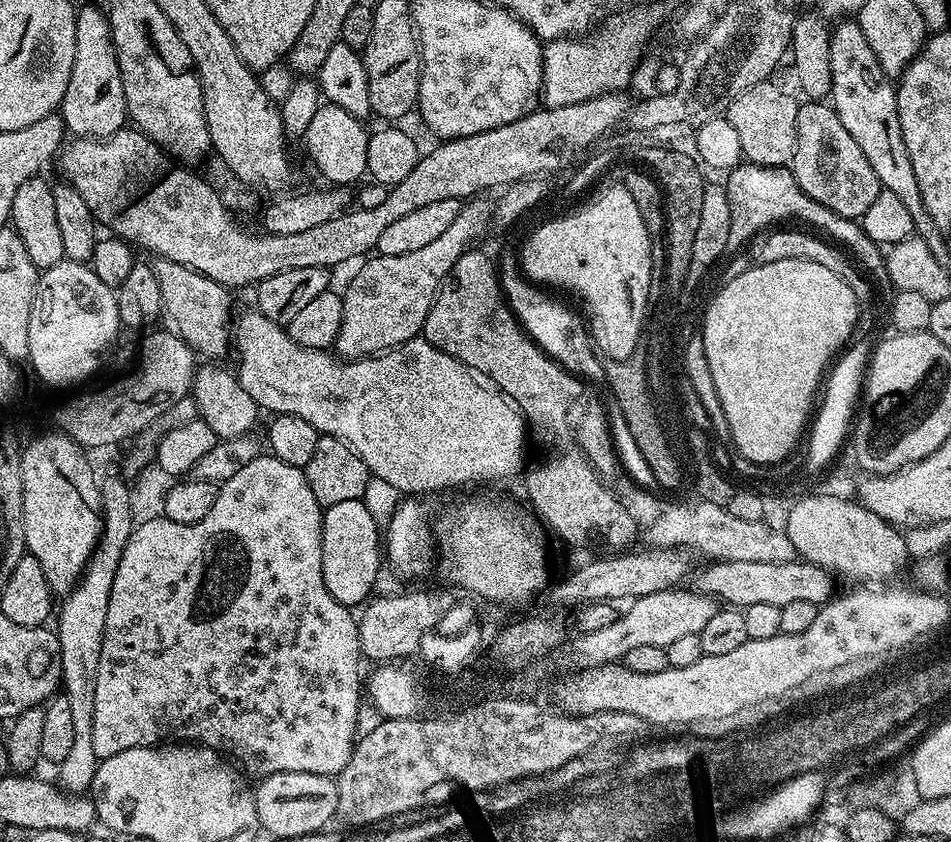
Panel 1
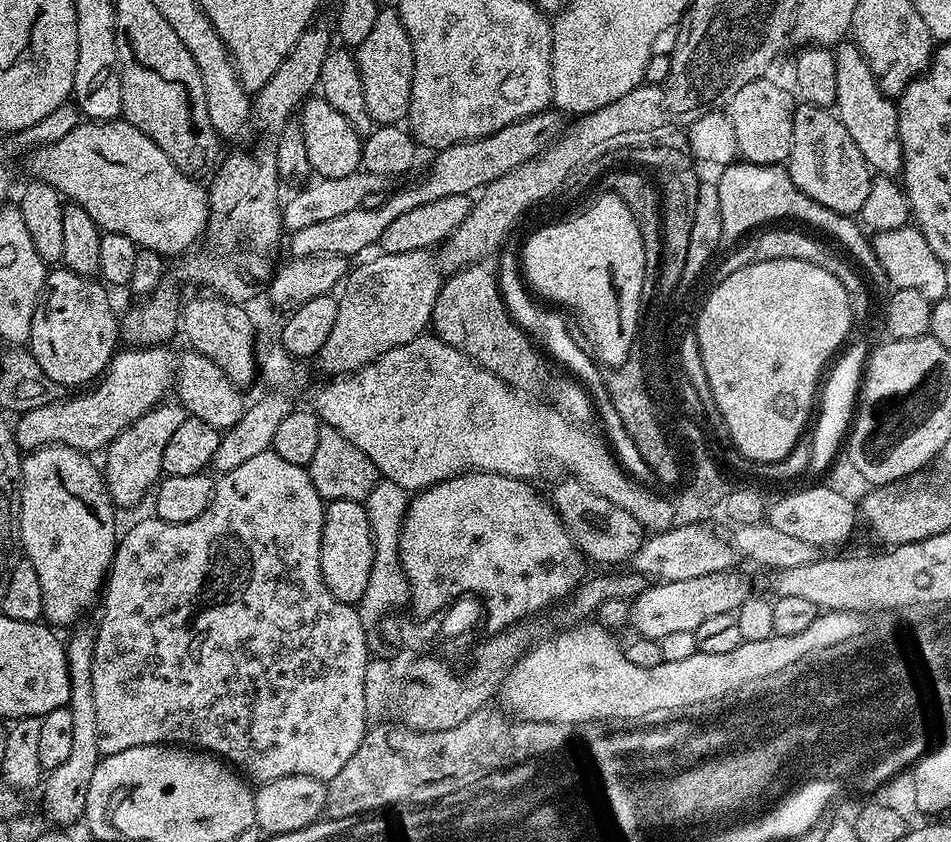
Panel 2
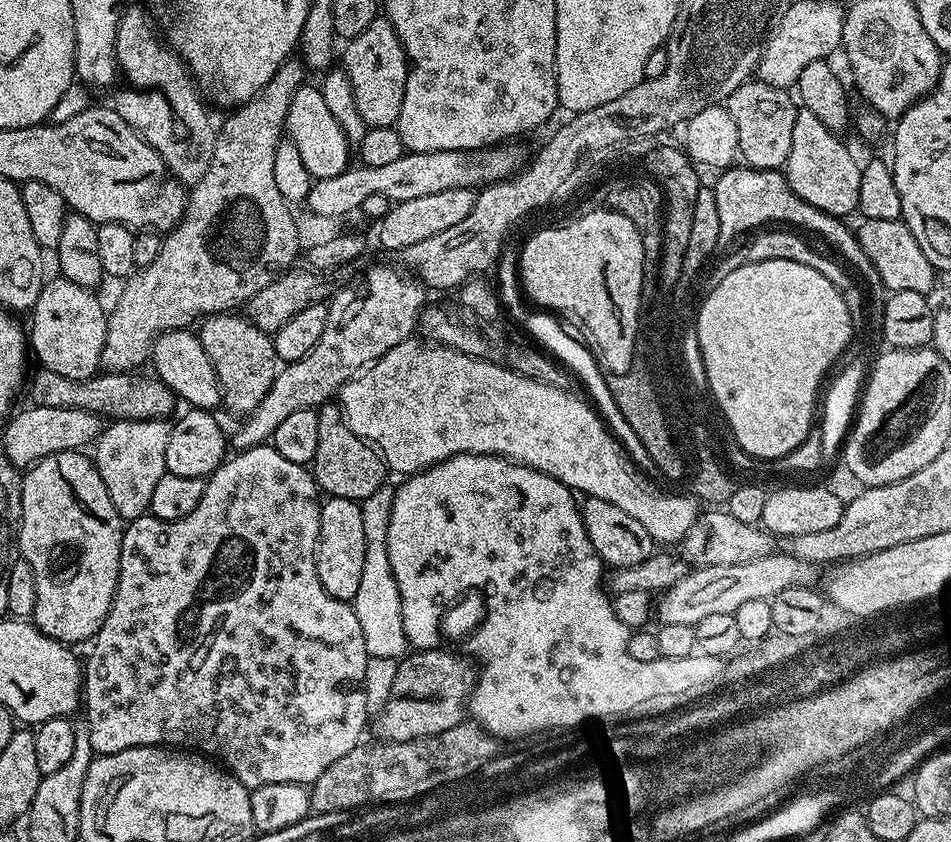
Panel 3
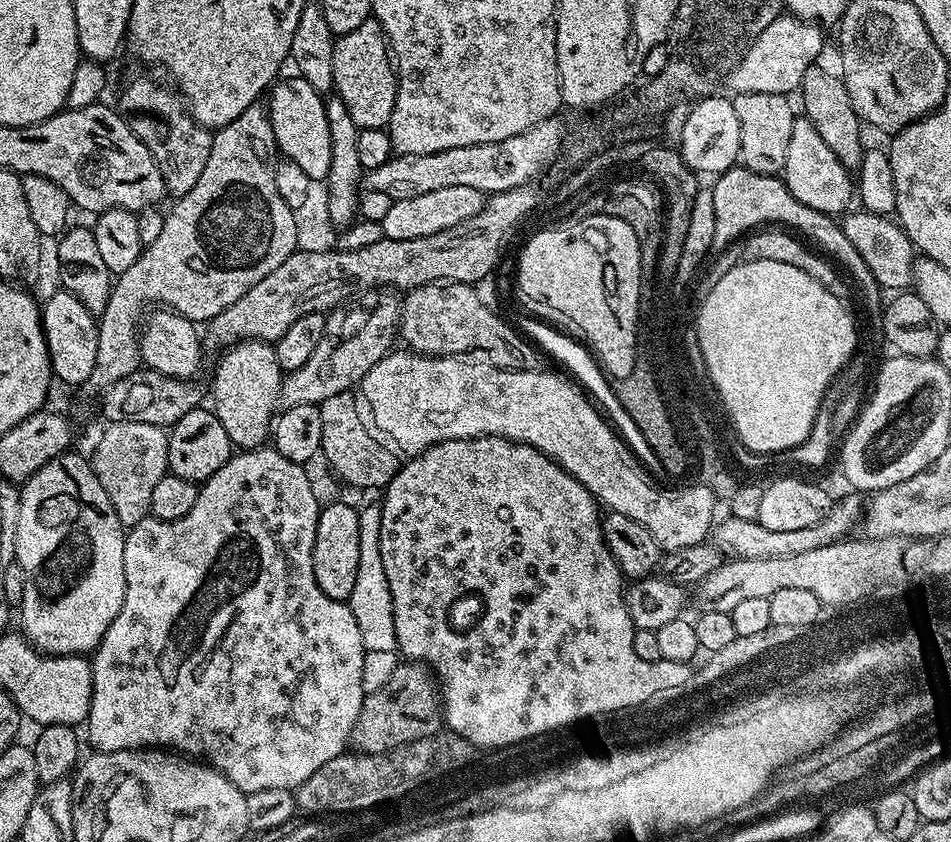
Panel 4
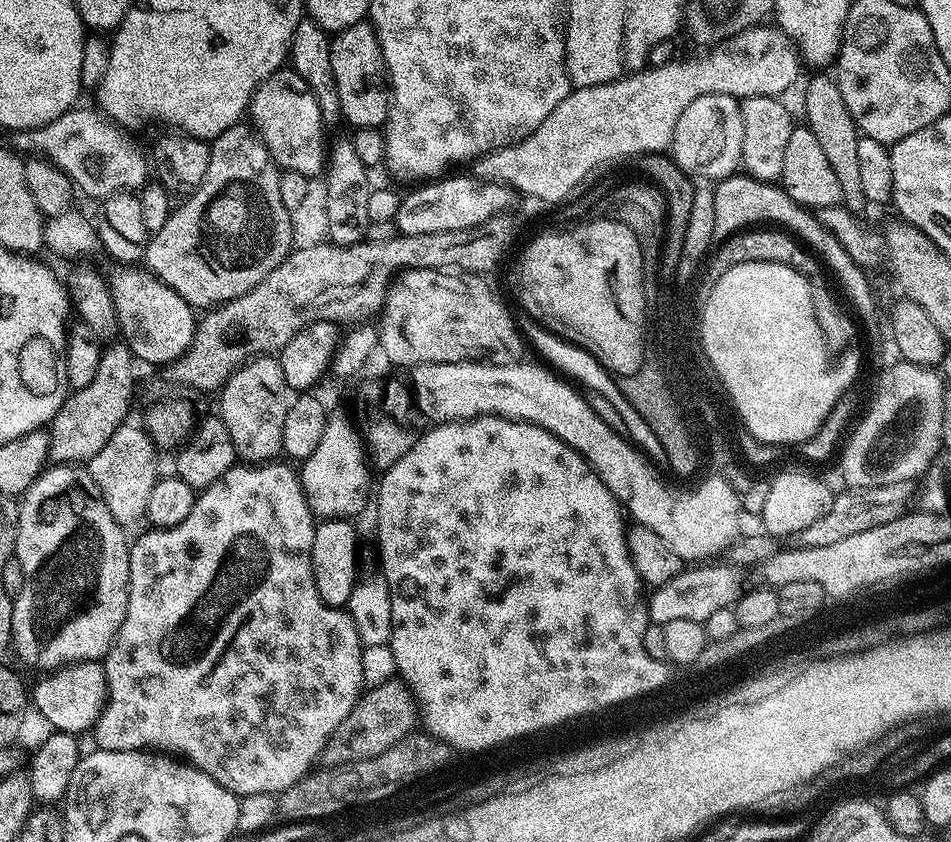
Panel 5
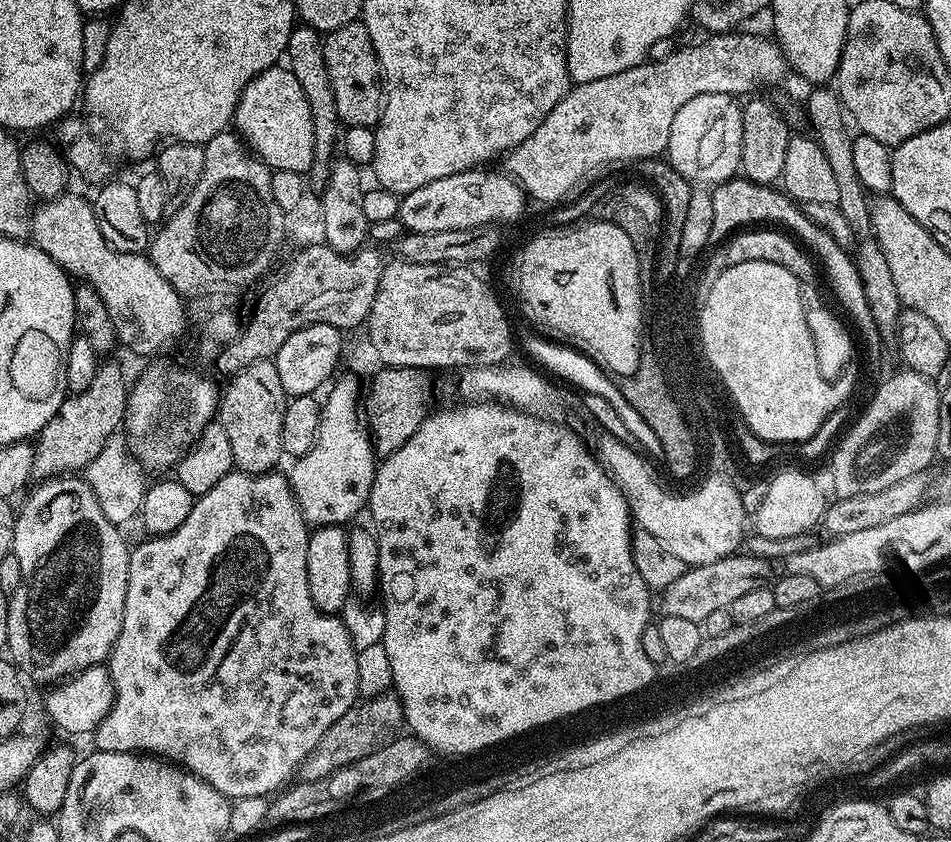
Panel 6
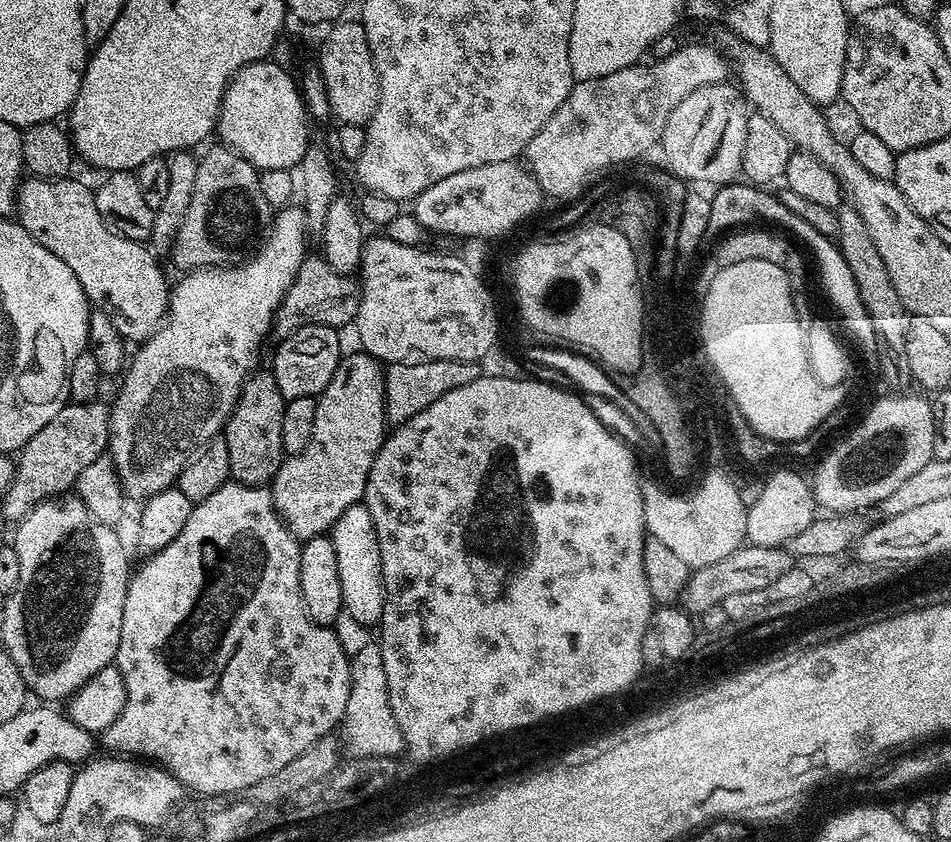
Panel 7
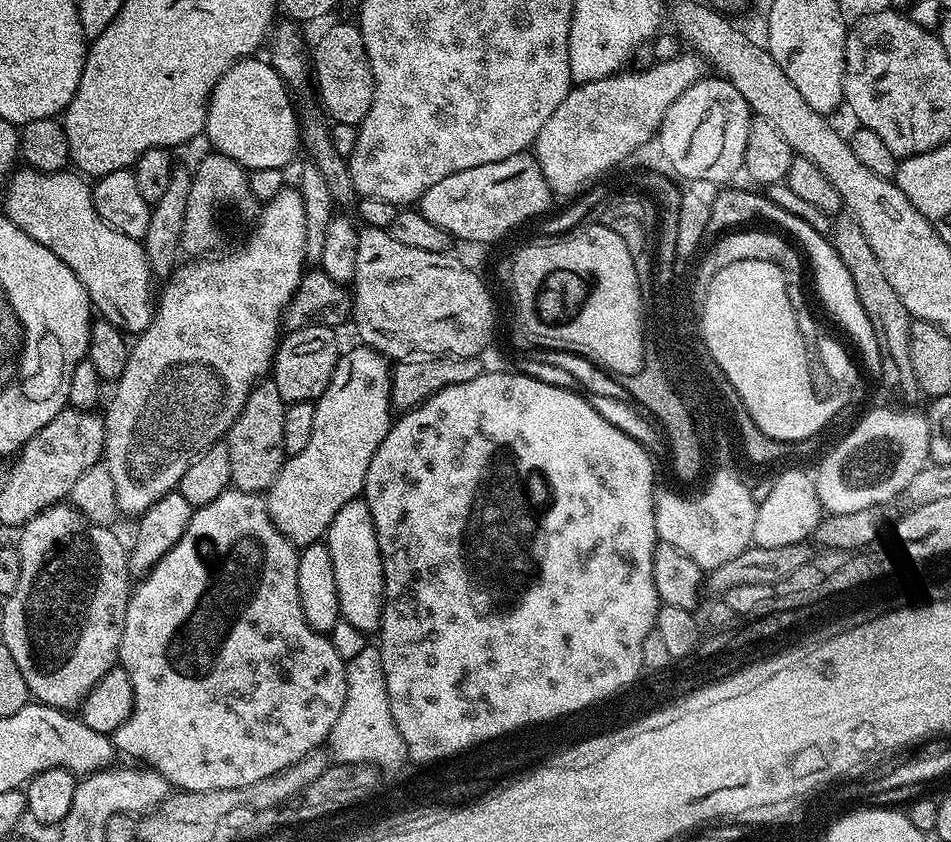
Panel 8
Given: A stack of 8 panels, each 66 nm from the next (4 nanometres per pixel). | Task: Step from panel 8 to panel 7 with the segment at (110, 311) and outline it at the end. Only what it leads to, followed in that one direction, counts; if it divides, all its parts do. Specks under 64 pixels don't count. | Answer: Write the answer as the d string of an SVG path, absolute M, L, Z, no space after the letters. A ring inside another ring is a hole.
M25 179L16 192L15 219L38 243L46 246L50 254L58 254L58 258L62 258L62 262L66 262L66 266L74 270L74 278L78 278L82 290L88 296L89 305L97 312L106 313L110 322L118 326L118 334L122 334L125 341L149 340L160 329L168 314L170 280L164 277L164 272L160 269L161 261L154 255L151 247L112 231L98 214L95 191L91 187L87 188L82 181L72 179Z

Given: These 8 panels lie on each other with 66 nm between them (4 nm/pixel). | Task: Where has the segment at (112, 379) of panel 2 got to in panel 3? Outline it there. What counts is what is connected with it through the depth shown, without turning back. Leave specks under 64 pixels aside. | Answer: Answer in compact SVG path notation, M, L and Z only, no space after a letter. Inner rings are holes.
M24 406L24 409L18 412L3 425L5 428L4 440L2 440L6 458L10 458L10 462L18 470L29 469L50 454L87 449L87 444L89 443L89 447L102 431L101 417L86 410L55 408L54 406L38 406L37 408Z

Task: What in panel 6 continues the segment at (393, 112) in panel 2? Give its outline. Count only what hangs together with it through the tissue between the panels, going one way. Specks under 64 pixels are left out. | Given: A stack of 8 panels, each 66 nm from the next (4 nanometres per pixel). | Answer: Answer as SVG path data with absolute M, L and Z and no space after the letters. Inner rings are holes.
M362 22L347 24L324 36L324 53L326 54L326 71L330 74L330 86L334 86L334 102L338 105L338 118L347 127L373 127L380 122L380 113L384 111L386 88L382 83L382 73L374 42L370 42L370 30Z

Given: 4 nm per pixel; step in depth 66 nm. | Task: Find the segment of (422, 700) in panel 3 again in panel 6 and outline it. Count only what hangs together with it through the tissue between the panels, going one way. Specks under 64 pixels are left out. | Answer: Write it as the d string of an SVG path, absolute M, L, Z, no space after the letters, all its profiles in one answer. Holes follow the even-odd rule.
M387 690L357 703L350 710L346 710L346 714L342 714L342 718L338 718L338 722L334 722L334 726L326 730L326 734L322 734L318 746L314 746L314 750L300 763L299 779L318 782L318 778L326 778L334 770L345 768L347 764L366 758L395 733L392 731L396 727L403 724L404 707L400 704L400 698L395 691Z

